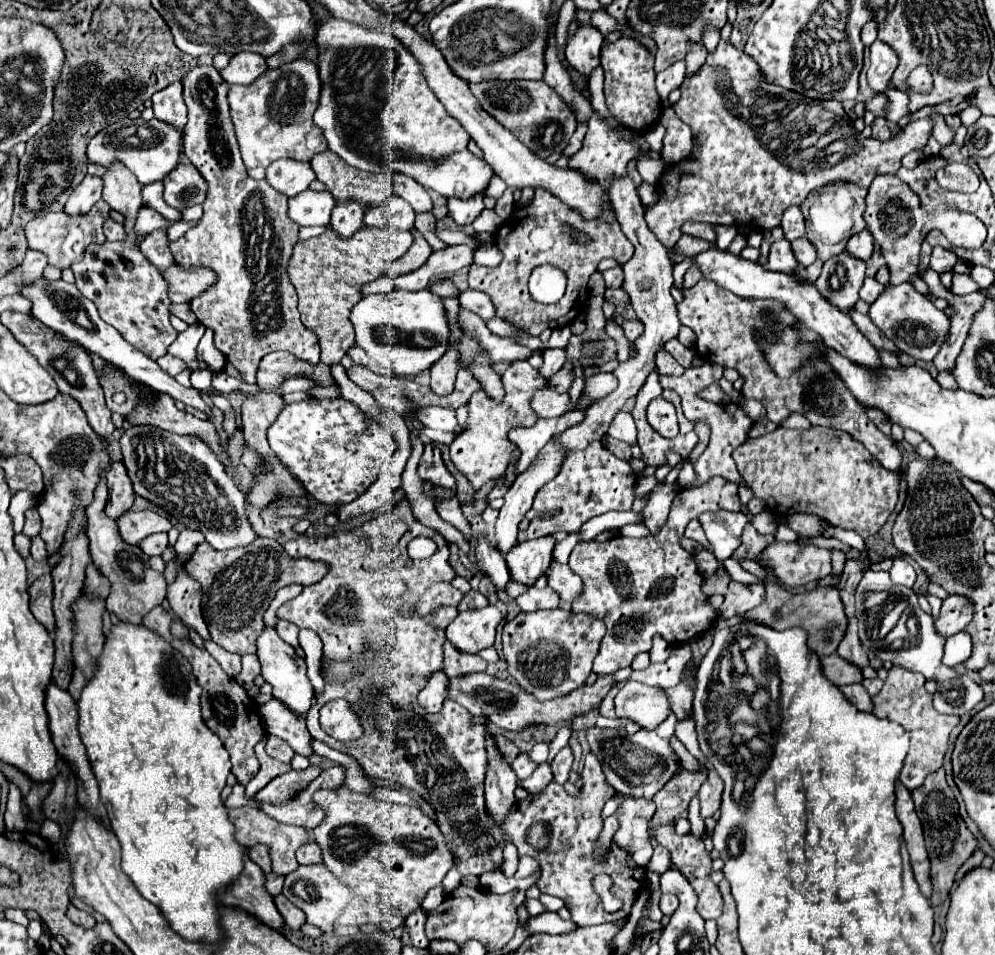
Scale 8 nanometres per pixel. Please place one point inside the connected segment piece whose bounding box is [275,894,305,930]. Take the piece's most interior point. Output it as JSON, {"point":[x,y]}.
{"point":[294,918]}

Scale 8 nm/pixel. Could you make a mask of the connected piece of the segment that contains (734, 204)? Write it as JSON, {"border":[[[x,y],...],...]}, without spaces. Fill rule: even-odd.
{"border":[[[721,40],[717,50],[707,56],[705,64],[683,80],[679,90],[681,90],[681,98],[673,106],[673,110],[693,130],[691,156],[683,158],[677,164],[665,166],[665,172],[657,182],[659,200],[653,206],[645,208],[645,220],[649,224],[649,230],[667,248],[671,248],[681,238],[683,234],[681,226],[687,220],[729,224],[729,226],[743,224],[751,228],[759,226],[761,230],[771,230],[779,226],[781,212],[793,204],[801,204],[811,190],[817,190],[821,186],[839,180],[853,182],[861,188],[869,188],[875,174],[895,174],[901,168],[901,158],[913,150],[923,150],[927,138],[931,136],[929,118],[909,122],[905,128],[899,128],[899,132],[885,142],[877,138],[857,136],[855,154],[851,156],[841,154],[837,164],[829,166],[829,154],[823,156],[823,150],[815,146],[817,140],[829,128],[829,120],[825,118],[825,114],[821,120],[825,124],[817,126],[819,120],[809,116],[809,108],[813,106],[813,100],[793,90],[785,90],[777,84],[769,84],[761,74],[759,64],[743,50],[735,48],[729,40]]]}

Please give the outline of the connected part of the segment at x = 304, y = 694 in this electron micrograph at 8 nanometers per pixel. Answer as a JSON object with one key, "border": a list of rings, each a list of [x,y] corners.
{"border":[[[265,628],[265,632],[259,636],[259,640],[257,640],[257,656],[259,656],[259,662],[261,662],[265,682],[269,682],[273,686],[273,698],[283,702],[297,716],[305,718],[307,710],[311,706],[311,698],[313,698],[311,682],[307,678],[305,660],[295,654],[293,646],[289,646],[287,642],[283,642],[277,636],[275,628]]]}

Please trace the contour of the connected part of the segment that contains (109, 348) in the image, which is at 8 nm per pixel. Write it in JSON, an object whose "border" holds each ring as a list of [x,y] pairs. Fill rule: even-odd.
{"border":[[[41,278],[41,280],[37,280],[37,284],[25,288],[25,292],[21,292],[21,294],[33,302],[33,316],[35,316],[39,322],[43,322],[45,326],[49,326],[51,330],[59,332],[61,336],[65,336],[65,338],[69,338],[69,340],[73,340],[73,342],[77,342],[77,344],[81,344],[81,346],[83,346],[85,350],[89,350],[89,352],[99,354],[103,360],[107,360],[107,362],[111,362],[111,364],[123,368],[131,378],[135,378],[135,380],[147,384],[147,386],[151,386],[153,390],[165,392],[165,394],[173,396],[175,400],[181,400],[183,404],[189,404],[189,406],[193,406],[193,408],[199,408],[199,410],[209,412],[207,404],[201,400],[201,396],[199,396],[199,392],[197,392],[195,388],[183,388],[181,384],[177,384],[175,378],[171,378],[169,374],[165,374],[165,372],[157,366],[155,360],[149,360],[145,354],[137,352],[131,344],[127,344],[127,342],[121,338],[121,334],[117,334],[117,332],[113,330],[113,326],[105,324],[105,322],[99,318],[95,304],[93,304],[91,300],[85,300],[85,298],[79,294],[79,290],[77,290],[75,284],[67,284],[67,282],[63,282],[63,280],[49,282],[49,280]]]}

